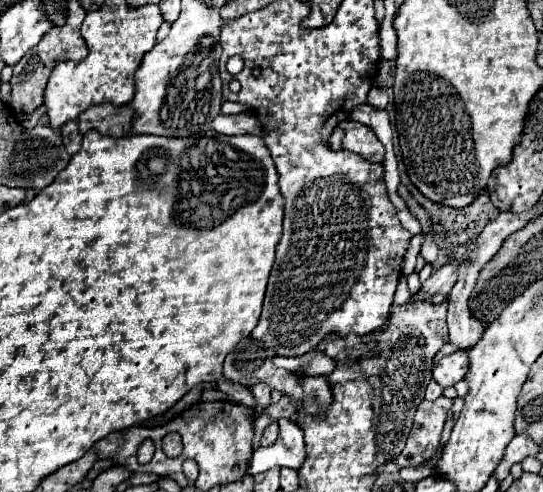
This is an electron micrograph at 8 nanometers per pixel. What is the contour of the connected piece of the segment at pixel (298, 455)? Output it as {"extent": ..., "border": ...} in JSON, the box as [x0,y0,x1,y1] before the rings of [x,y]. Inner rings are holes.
{"extent":[250,419,306,475],"border":[[[278,419],[276,421],[280,427],[278,441],[274,445],[256,449],[252,453],[250,461],[250,475],[264,473],[272,467],[290,467],[290,469],[300,469],[300,465],[306,459],[306,449],[304,449],[304,435],[296,423],[290,419]]]}

